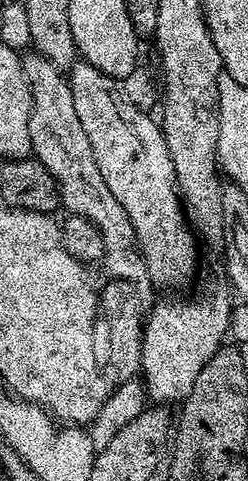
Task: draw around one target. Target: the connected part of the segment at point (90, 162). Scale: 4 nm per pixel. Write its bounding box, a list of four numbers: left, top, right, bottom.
[23,55,153,298]

